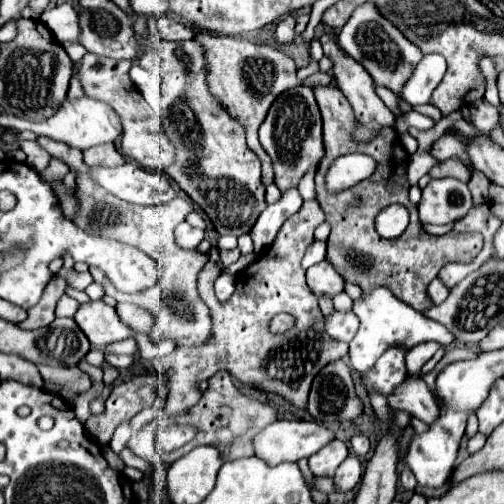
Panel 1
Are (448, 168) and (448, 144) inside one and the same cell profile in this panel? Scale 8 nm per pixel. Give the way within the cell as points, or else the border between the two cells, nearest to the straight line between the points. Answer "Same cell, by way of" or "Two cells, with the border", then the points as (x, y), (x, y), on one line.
Two cells, with the border (442, 161), (448, 160), (452, 157), (457, 157), (467, 167), (467, 170), (469, 170), (470, 175)

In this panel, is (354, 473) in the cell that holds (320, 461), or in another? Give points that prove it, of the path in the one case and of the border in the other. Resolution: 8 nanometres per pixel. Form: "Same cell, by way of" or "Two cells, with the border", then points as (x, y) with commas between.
Two cells, with the border (332, 477), (334, 476), (334, 473), (337, 471), (337, 468), (350, 456), (351, 452)

